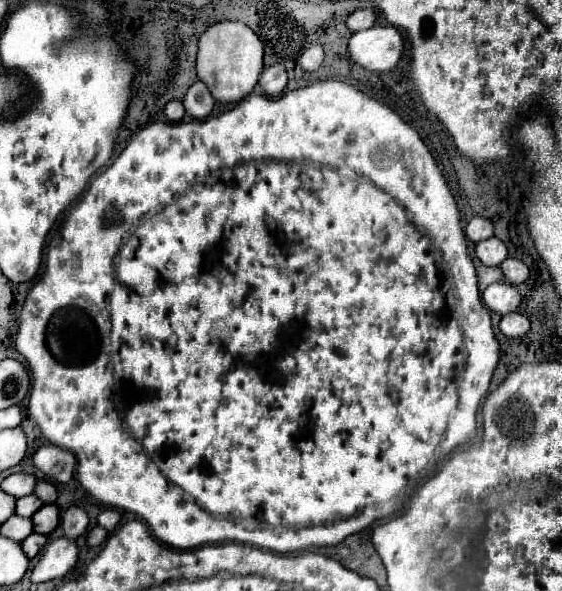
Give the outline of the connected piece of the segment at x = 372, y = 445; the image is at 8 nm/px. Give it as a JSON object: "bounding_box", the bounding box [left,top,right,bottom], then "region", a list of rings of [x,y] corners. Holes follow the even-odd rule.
{"bounding_box":[16,80,500,554],"region":[[[324,80],[324,82],[316,82],[316,84],[312,84],[312,86],[306,86],[306,88],[298,88],[298,90],[292,90],[292,92],[284,92],[284,94],[282,94],[282,96],[278,96],[278,98],[274,98],[274,100],[272,100],[272,98],[268,98],[268,96],[258,96],[258,94],[250,94],[250,96],[246,96],[246,98],[244,98],[244,100],[242,100],[242,102],[240,102],[240,104],[236,104],[236,108],[232,108],[232,110],[228,110],[228,112],[222,112],[222,114],[220,114],[220,116],[214,116],[214,118],[206,118],[206,120],[192,120],[192,122],[176,122],[176,124],[174,124],[174,122],[154,122],[154,124],[150,124],[150,126],[148,126],[148,128],[144,128],[144,130],[140,130],[140,132],[138,132],[138,134],[136,134],[136,136],[134,136],[134,138],[132,138],[132,142],[130,142],[130,144],[128,144],[128,146],[126,146],[126,148],[124,148],[124,152],[122,152],[122,154],[120,154],[120,156],[118,156],[118,158],[116,158],[116,160],[114,160],[114,164],[112,164],[112,166],[108,166],[108,168],[106,168],[106,170],[104,170],[104,172],[102,172],[102,174],[98,174],[98,176],[96,176],[96,178],[94,178],[94,180],[92,180],[92,184],[90,184],[90,188],[88,188],[88,192],[86,192],[86,196],[84,196],[84,198],[82,198],[82,200],[80,200],[80,202],[78,202],[78,204],[76,204],[76,206],[74,206],[74,208],[72,208],[72,210],[70,210],[70,212],[68,212],[68,216],[66,216],[66,220],[64,220],[64,224],[62,224],[62,228],[59,228],[59,230],[60,230],[60,231],[59,231],[59,235],[60,235],[60,236],[58,236],[58,238],[56,238],[56,240],[52,240],[52,242],[50,242],[50,244],[48,244],[48,254],[46,254],[46,272],[44,272],[44,274],[42,274],[42,278],[40,278],[40,280],[38,280],[38,282],[36,282],[36,284],[34,284],[34,288],[32,288],[32,290],[30,290],[30,292],[28,292],[28,296],[26,296],[26,302],[24,302],[24,306],[22,306],[22,314],[20,314],[20,328],[18,328],[18,334],[16,334],[16,350],[18,350],[18,352],[20,352],[20,354],[22,354],[22,356],[24,356],[24,358],[26,358],[26,362],[28,362],[28,366],[30,366],[30,372],[32,372],[32,390],[30,390],[30,404],[28,404],[28,414],[30,414],[30,416],[32,416],[32,420],[34,420],[34,422],[36,422],[36,424],[38,424],[38,426],[40,426],[40,430],[42,430],[42,434],[44,434],[44,436],[46,436],[46,438],[48,438],[48,440],[50,440],[50,442],[52,442],[52,444],[56,444],[56,446],[60,446],[60,448],[66,448],[66,450],[70,450],[70,452],[72,452],[72,454],[74,454],[74,456],[76,456],[76,462],[78,462],[78,466],[76,466],[76,472],[78,472],[78,482],[80,482],[80,484],[82,484],[82,488],[84,488],[84,490],[86,490],[86,492],[88,492],[88,494],[92,494],[92,496],[94,496],[94,498],[96,498],[96,500],[100,500],[100,502],[102,502],[102,504],[108,504],[108,506],[114,506],[114,508],[120,508],[120,510],[126,510],[126,512],[132,512],[132,514],[135,514],[135,515],[136,515],[136,516],[137,516],[137,517],[139,517],[139,518],[141,518],[141,519],[142,519],[142,520],[143,520],[143,521],[144,521],[144,522],[145,522],[145,523],[146,523],[146,524],[147,524],[147,526],[148,526],[148,527],[150,527],[150,528],[152,528],[152,532],[154,532],[154,536],[156,536],[156,538],[158,538],[158,540],[162,540],[162,542],[164,542],[164,544],[168,544],[168,546],[172,546],[172,548],[178,548],[178,550],[190,550],[190,548],[200,548],[200,546],[202,546],[202,544],[224,544],[224,542],[226,542],[226,540],[228,540],[228,542],[240,542],[240,544],[252,544],[252,546],[255,546],[255,547],[258,547],[258,548],[264,548],[264,550],[272,550],[272,552],[276,552],[276,553],[280,553],[280,554],[286,554],[286,553],[288,553],[288,552],[296,552],[296,550],[304,550],[304,548],[310,548],[310,546],[332,546],[332,544],[338,544],[338,542],[342,542],[342,540],[344,540],[344,538],[346,538],[346,536],[348,536],[348,534],[354,534],[354,532],[360,532],[360,530],[362,530],[362,528],[366,528],[366,526],[368,526],[368,524],[370,524],[370,522],[372,522],[372,520],[374,520],[374,508],[366,508],[366,506],[372,506],[372,504],[382,504],[382,502],[388,502],[388,500],[392,500],[392,498],[394,498],[394,496],[398,496],[398,494],[400,494],[400,492],[402,492],[402,490],[404,490],[404,488],[406,488],[406,484],[408,484],[408,480],[410,480],[410,478],[412,478],[412,480],[410,480],[410,483],[409,483],[409,488],[411,488],[411,489],[413,489],[413,488],[416,488],[416,487],[418,487],[418,486],[419,486],[419,485],[421,485],[421,484],[422,484],[422,480],[426,480],[426,479],[427,479],[427,478],[426,478],[426,477],[427,477],[427,476],[428,476],[428,475],[429,475],[429,474],[430,474],[430,473],[431,473],[431,472],[433,472],[433,471],[435,471],[435,470],[433,470],[433,469],[435,469],[435,468],[436,468],[436,467],[437,467],[437,466],[435,466],[435,464],[436,464],[436,463],[437,463],[437,462],[439,462],[439,461],[440,461],[440,460],[442,460],[442,459],[443,459],[443,458],[444,458],[444,457],[445,457],[445,456],[446,456],[446,454],[448,454],[448,452],[452,452],[452,450],[454,450],[454,448],[457,448],[457,447],[459,447],[459,446],[460,446],[460,444],[466,444],[466,442],[468,442],[468,440],[472,440],[472,438],[474,438],[474,436],[476,436],[476,412],[478,412],[478,404],[480,404],[480,400],[482,400],[482,398],[484,398],[484,396],[486,396],[486,392],[488,392],[488,386],[490,386],[490,378],[492,378],[492,372],[494,372],[494,368],[496,368],[496,364],[498,364],[498,358],[500,358],[500,346],[498,346],[498,342],[496,342],[496,338],[494,338],[494,332],[492,332],[492,324],[490,324],[490,314],[488,314],[488,310],[486,310],[486,306],[484,306],[484,304],[482,304],[482,300],[480,300],[480,294],[478,294],[478,286],[476,286],[476,272],[474,272],[474,264],[472,264],[472,260],[470,260],[470,258],[468,258],[468,254],[466,254],[466,246],[467,246],[467,243],[466,243],[466,240],[464,240],[464,232],[462,232],[462,226],[460,226],[460,214],[458,214],[458,206],[456,206],[456,202],[454,202],[454,198],[452,198],[452,194],[450,194],[450,190],[448,190],[448,186],[446,186],[446,180],[444,180],[444,176],[442,176],[442,172],[440,172],[440,170],[438,170],[438,166],[436,166],[436,162],[434,162],[434,158],[432,158],[432,154],[430,154],[430,152],[428,152],[428,148],[426,148],[426,144],[424,144],[424,142],[422,142],[422,138],[420,138],[420,136],[418,136],[418,142],[416,142],[416,130],[414,130],[414,128],[412,128],[412,126],[410,126],[410,124],[406,124],[406,122],[404,122],[404,120],[402,120],[402,118],[400,118],[400,116],[398,116],[398,114],[396,114],[396,112],[392,112],[392,110],[390,110],[390,108],[388,108],[388,106],[384,106],[384,104],[380,104],[380,102],[376,102],[376,100],[372,100],[372,98],[370,98],[370,96],[366,96],[366,94],[362,94],[362,92],[360,92],[360,90],[356,90],[356,88],[354,88],[354,86],[350,86],[350,84],[346,84],[346,82],[340,82],[340,80]],[[400,172],[410,172],[410,188],[408,188],[408,186],[406,186],[406,174],[400,174]],[[110,340],[112,340],[112,358],[114,358],[114,360],[112,360],[112,370],[108,370],[108,368],[110,368]],[[112,382],[114,382],[114,404],[116,404],[116,408],[118,408],[118,410],[120,410],[120,412],[122,412],[122,418],[124,418],[124,420],[122,420],[122,418],[120,418],[120,416],[118,416],[118,412],[116,412],[116,408],[114,408],[114,404],[112,404],[112,400],[110,400],[110,396],[108,396],[108,392],[110,392],[110,384],[112,384]]]}

